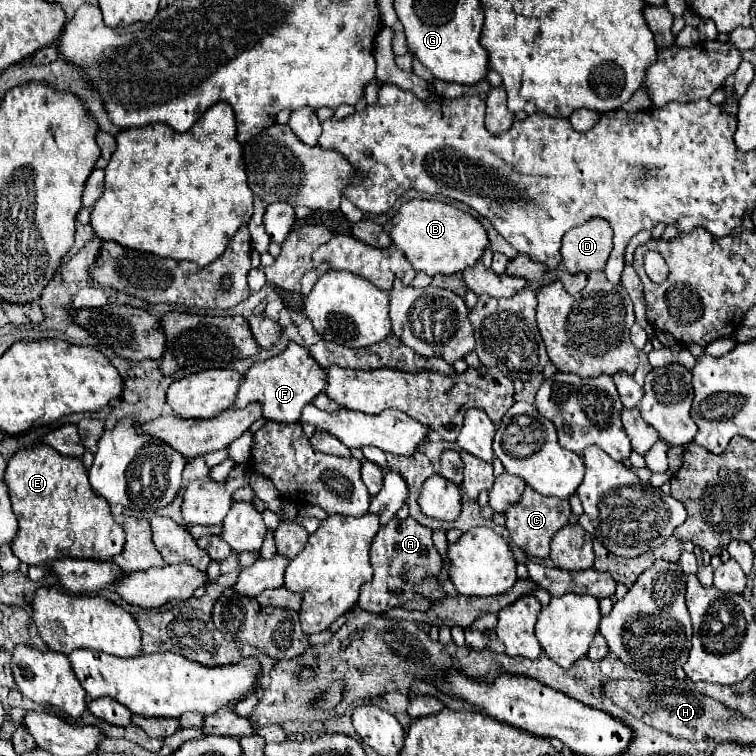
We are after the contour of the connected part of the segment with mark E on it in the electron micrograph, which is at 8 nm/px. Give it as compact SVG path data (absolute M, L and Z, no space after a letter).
M48 444L22 448L8 460L4 482L20 524L10 546L24 564L50 564L58 558L110 560L122 552L122 526L114 522L108 500L92 490L82 458L62 456Z

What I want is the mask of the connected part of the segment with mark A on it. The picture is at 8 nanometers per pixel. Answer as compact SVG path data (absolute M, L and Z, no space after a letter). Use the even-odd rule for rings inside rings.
M394 518L378 530L370 548L370 564L374 568L374 578L370 584L362 586L358 606L374 614L384 614L386 610L398 608L406 600L412 600L416 596L414 588L410 588L410 584L406 584L406 578L402 576L406 568L422 566L430 570L430 574L436 578L440 578L440 572L442 572L442 558L432 542L432 530L418 524L414 518L404 518L404 520Z

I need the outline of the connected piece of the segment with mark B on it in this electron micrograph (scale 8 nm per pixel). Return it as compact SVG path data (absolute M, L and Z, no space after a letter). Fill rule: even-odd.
M410 200L390 220L390 238L400 248L406 260L428 276L436 274L458 274L468 266L474 266L488 246L486 230L468 212L462 212L450 204L438 200Z

